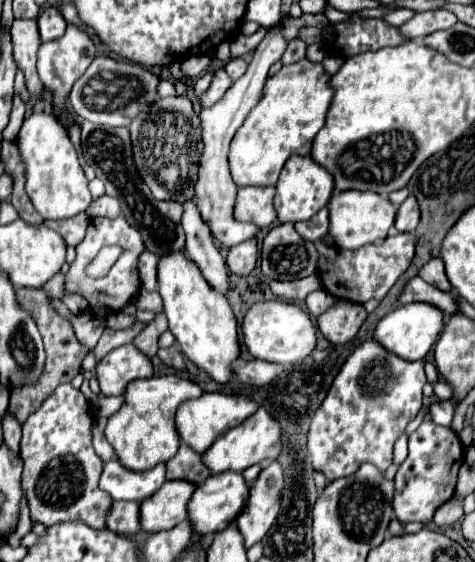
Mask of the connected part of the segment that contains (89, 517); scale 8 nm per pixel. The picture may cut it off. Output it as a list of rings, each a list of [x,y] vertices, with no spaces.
[[[71,383],[57,387],[25,421],[21,439],[21,483],[33,521],[51,527],[53,523],[83,519],[91,527],[105,527],[105,515],[113,501],[97,485],[103,461],[91,445],[91,423],[93,407]]]

